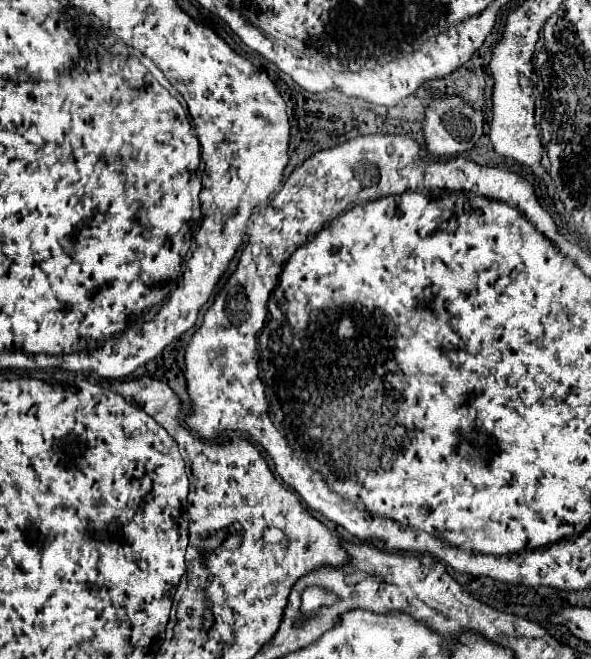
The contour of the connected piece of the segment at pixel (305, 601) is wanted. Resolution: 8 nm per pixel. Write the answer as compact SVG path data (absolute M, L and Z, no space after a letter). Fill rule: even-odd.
M319 586L305 588L303 594L301 594L301 612L303 612L303 618L315 616L319 612L319 608L331 606L337 600L339 600L339 596L329 592L329 590L325 590L325 588L319 588Z

